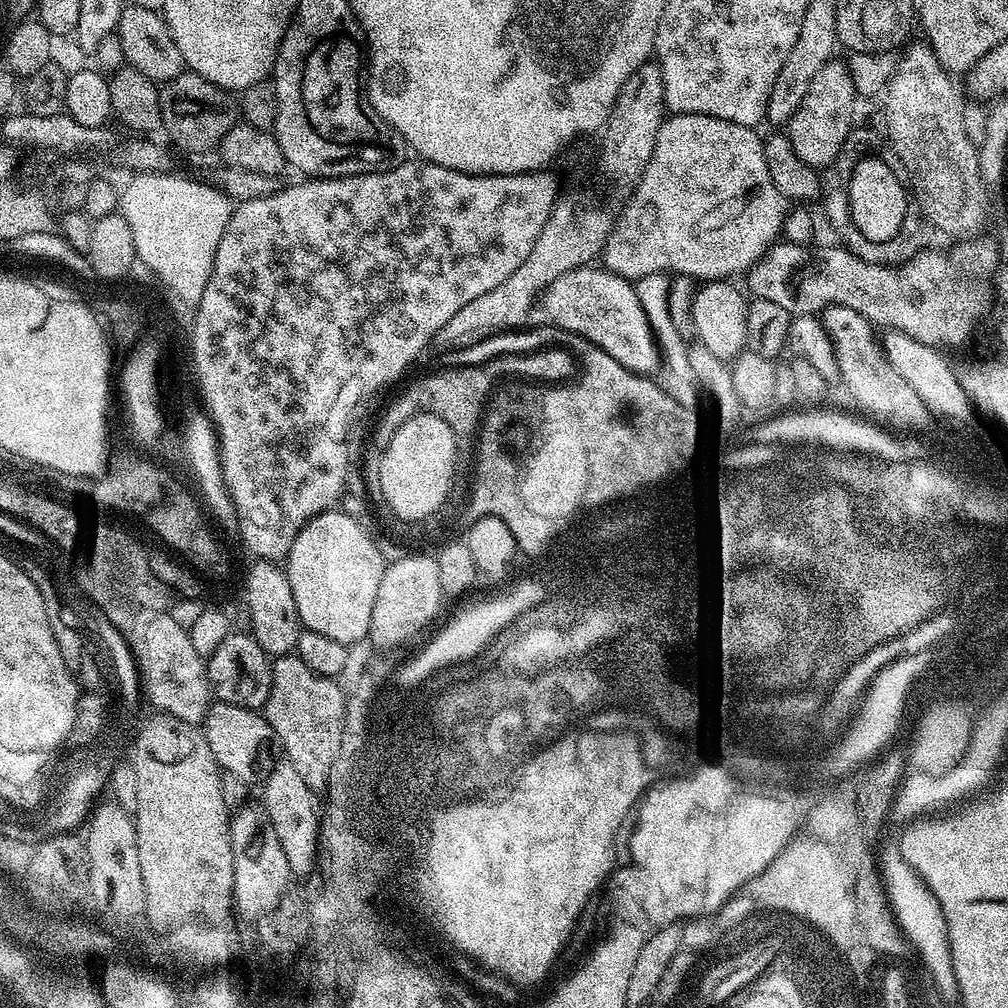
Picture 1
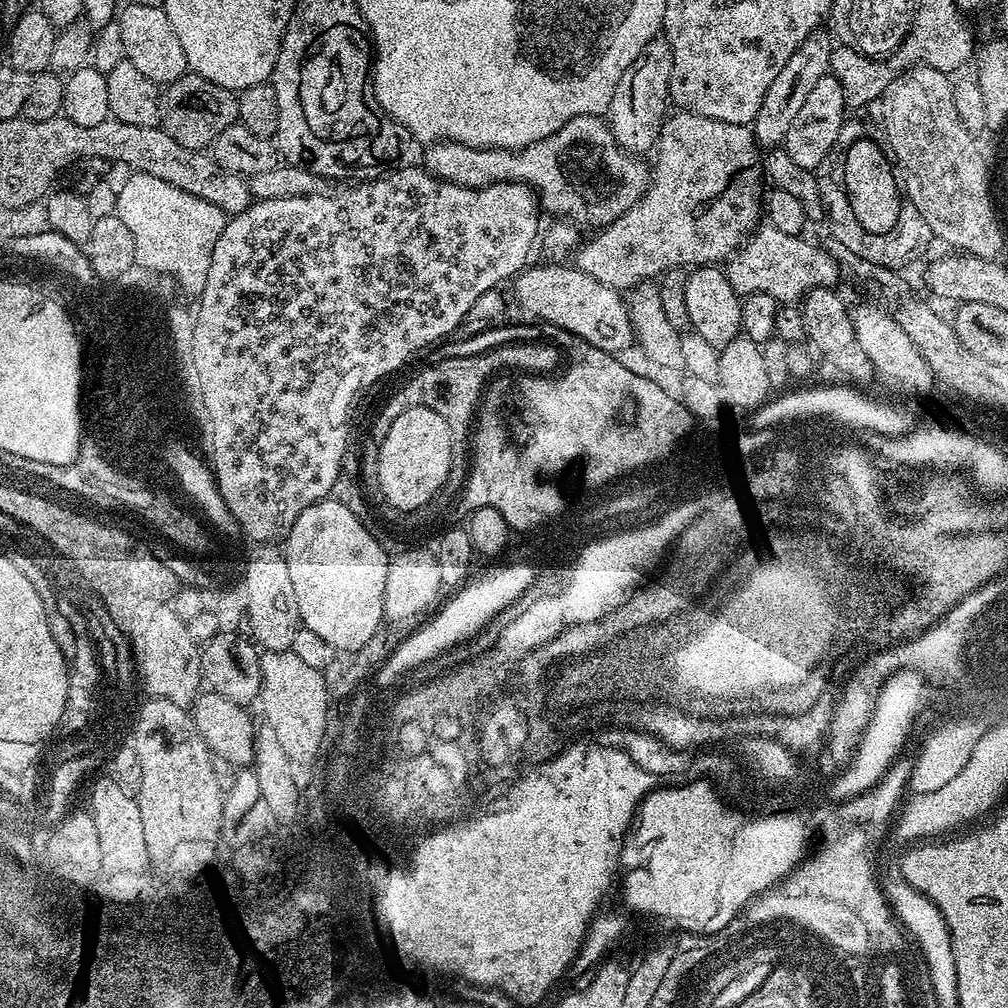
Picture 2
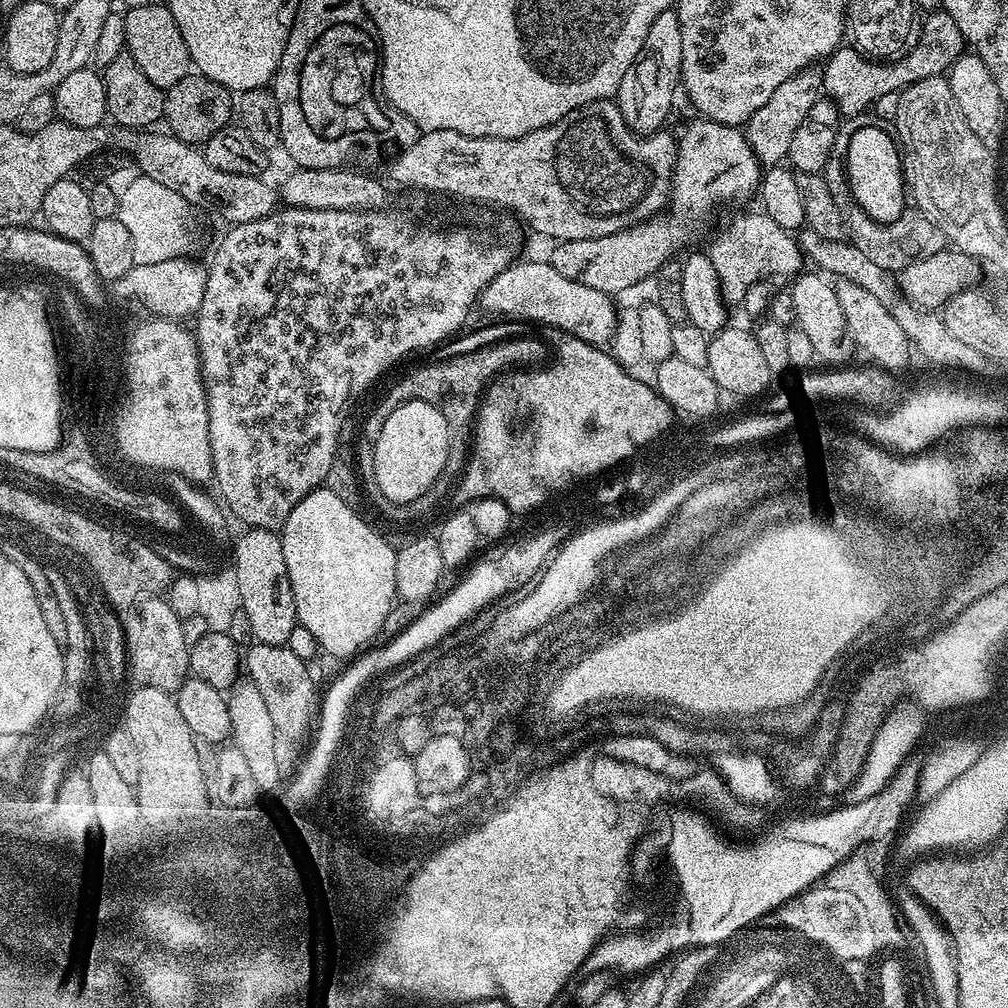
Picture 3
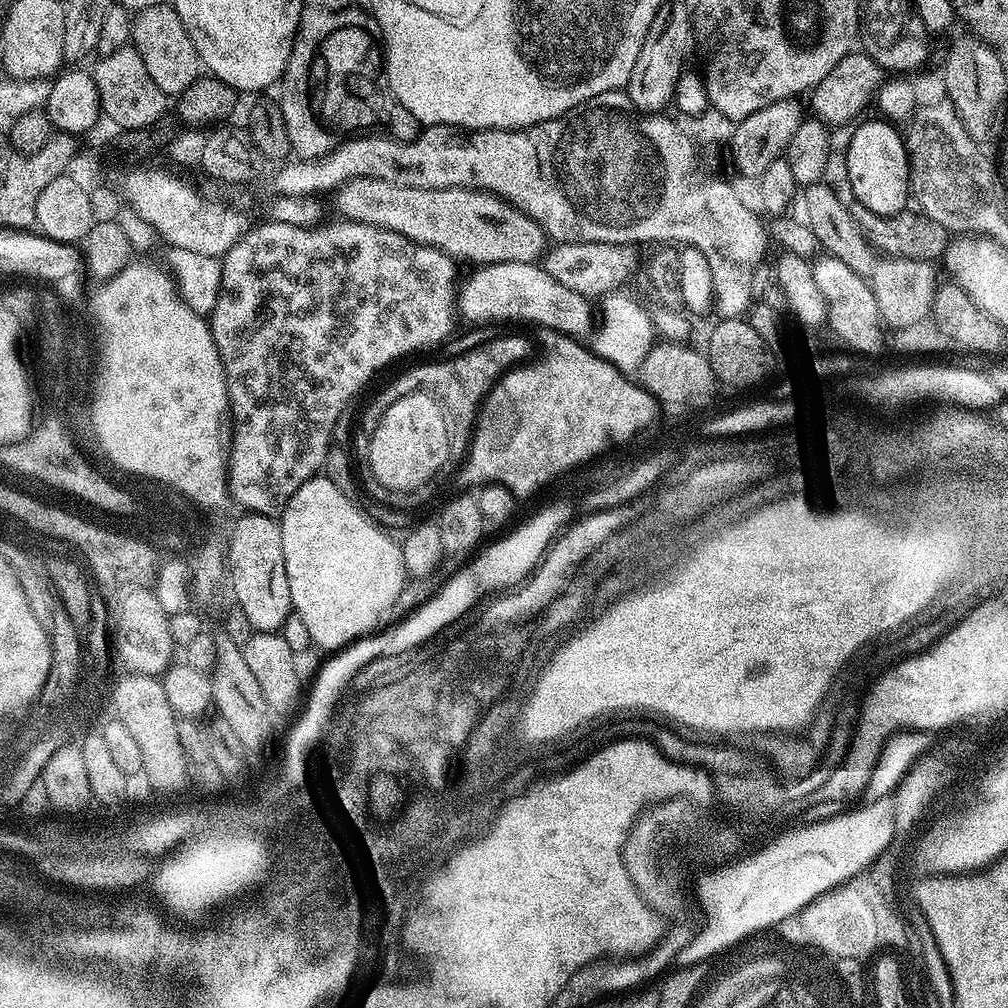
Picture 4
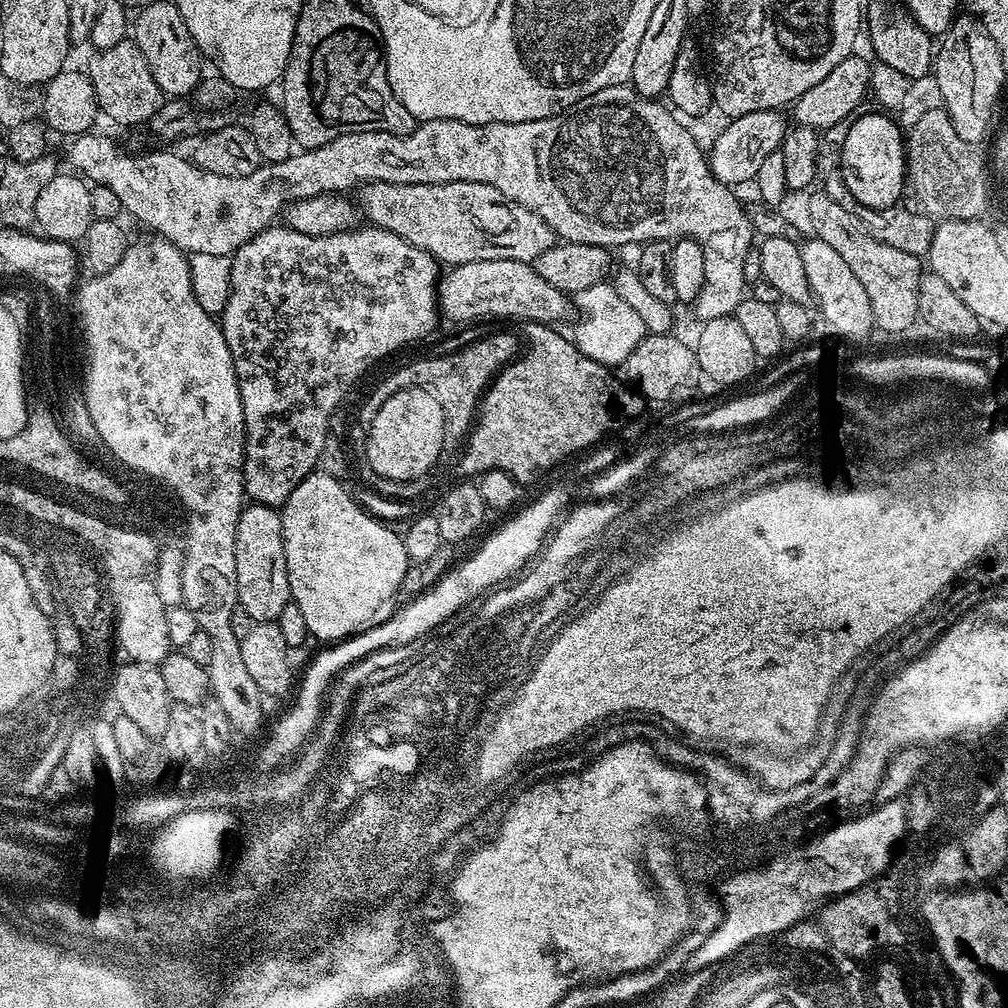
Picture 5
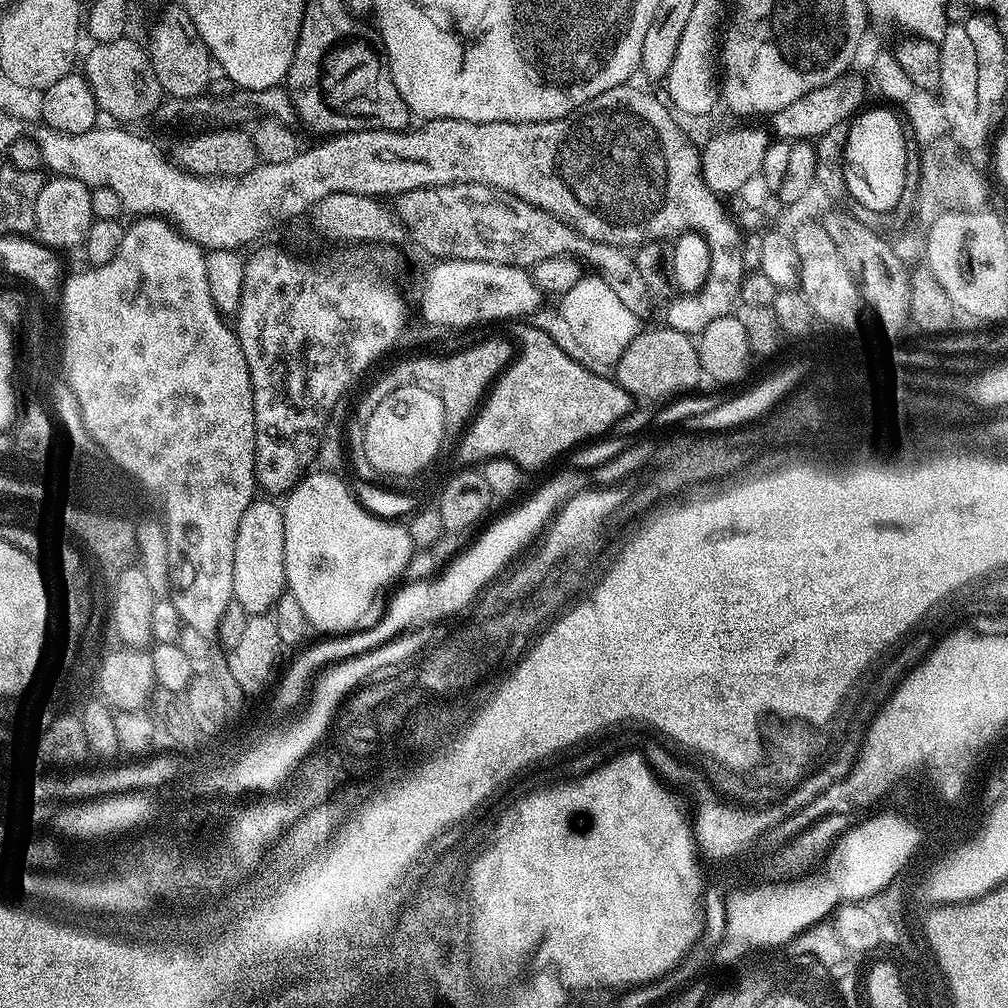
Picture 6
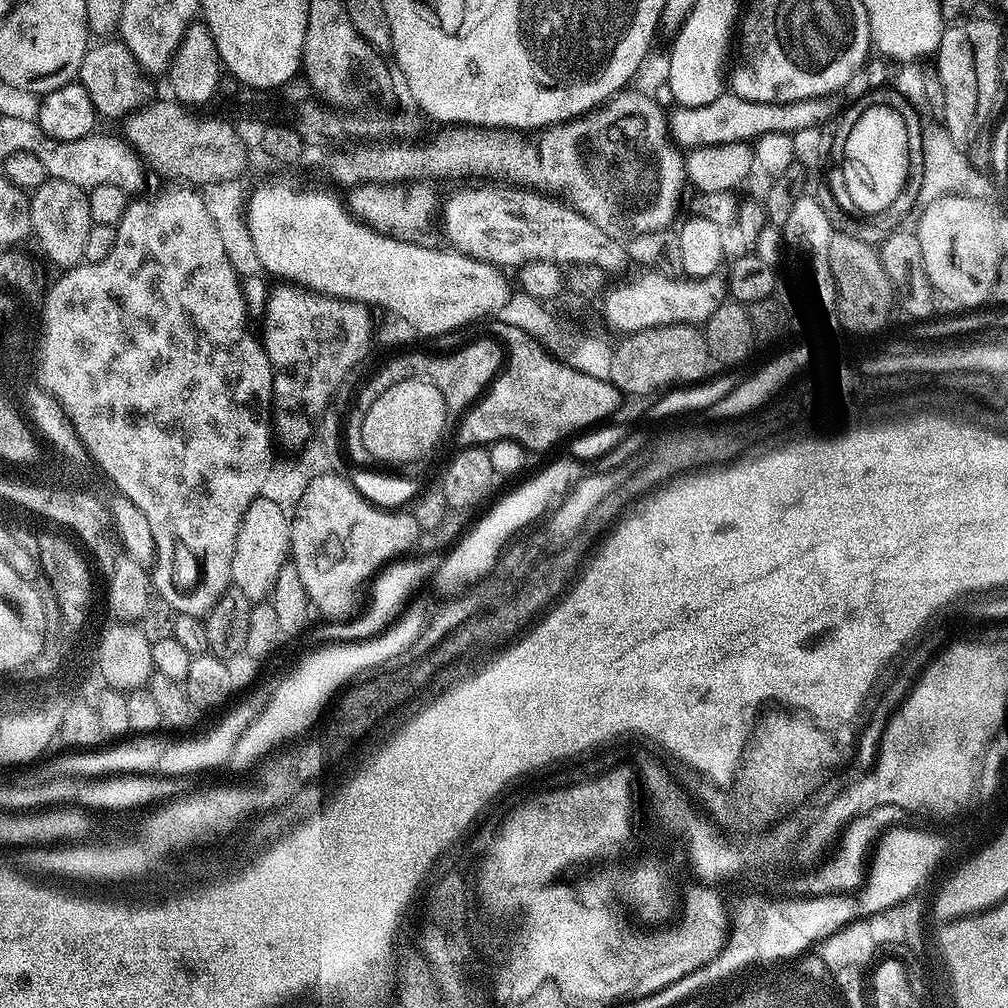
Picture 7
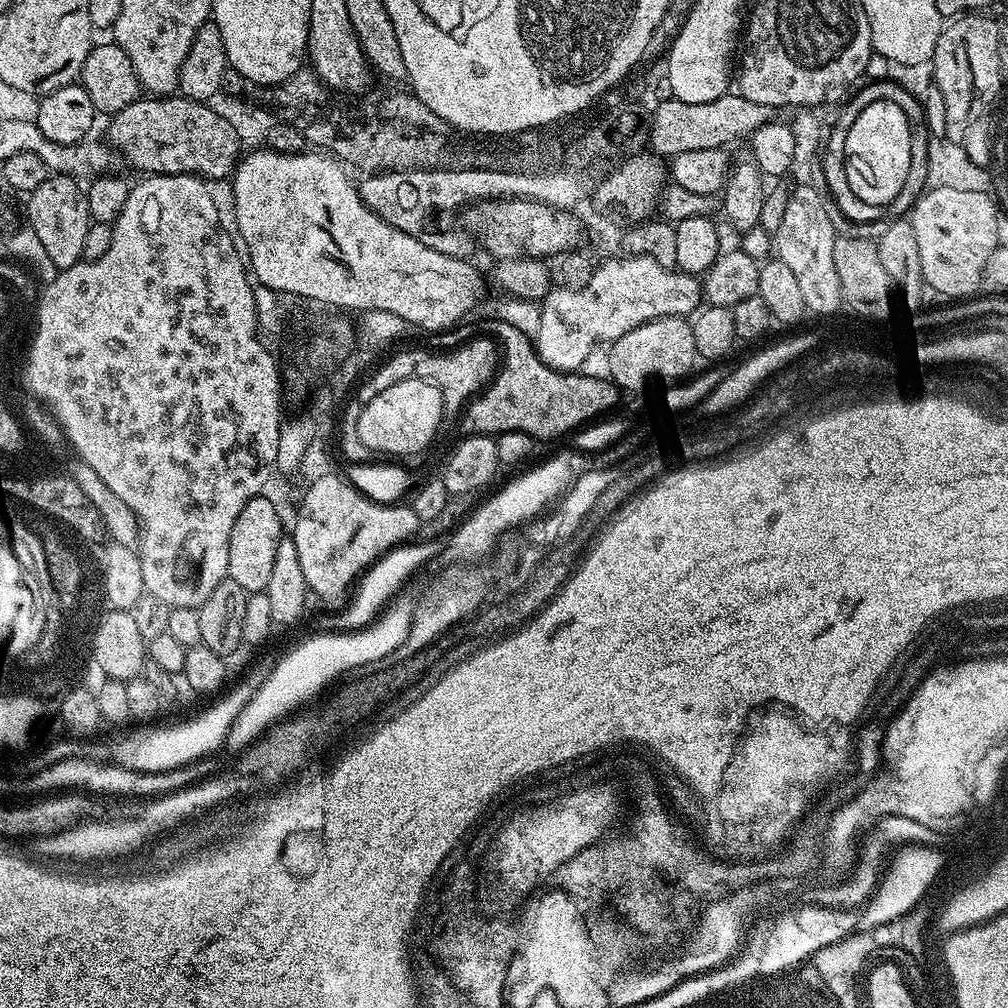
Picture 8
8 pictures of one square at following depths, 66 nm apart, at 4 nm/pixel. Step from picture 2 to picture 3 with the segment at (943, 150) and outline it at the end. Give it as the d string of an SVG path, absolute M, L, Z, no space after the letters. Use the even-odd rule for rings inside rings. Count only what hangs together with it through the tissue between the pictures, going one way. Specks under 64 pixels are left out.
M931 76L930 78L922 78L918 82L911 84L909 88L903 89L899 93L900 101L896 104L896 128L894 127L894 136L898 141L900 150L900 165L904 167L904 186L907 195L914 203L915 211L926 213L926 215L938 218L940 212L962 212L960 208L996 208L996 202L993 200L993 180L992 173L997 170L998 165L995 162L993 149L988 149L985 141L978 135L974 134L974 130L970 130L966 126L966 121L959 113L958 106L954 102L954 94L950 90L947 79L944 76Z

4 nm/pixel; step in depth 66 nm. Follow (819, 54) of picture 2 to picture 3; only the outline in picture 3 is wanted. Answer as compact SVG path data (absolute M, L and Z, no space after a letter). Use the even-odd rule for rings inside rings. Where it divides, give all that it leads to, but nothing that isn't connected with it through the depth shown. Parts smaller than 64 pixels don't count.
M809 66L801 70L797 76L791 76L786 82L782 82L782 86L778 86L778 90L770 94L766 106L754 110L754 114L748 119L746 125L746 135L748 144L761 165L764 163L764 166L776 166L787 157L794 133L798 130L798 126L802 126L802 122L806 122L814 102L821 99L821 96L821 69Z

